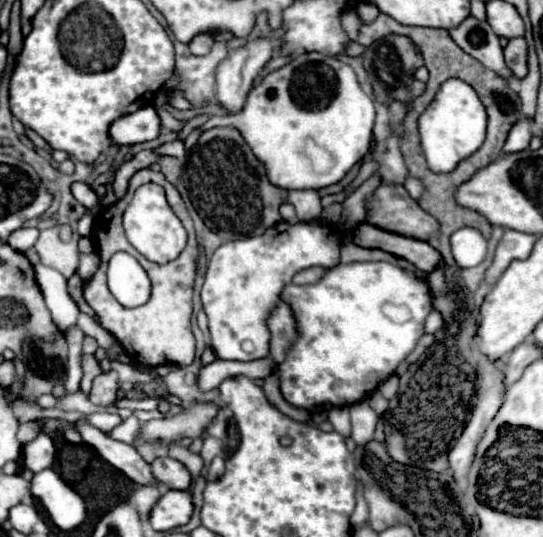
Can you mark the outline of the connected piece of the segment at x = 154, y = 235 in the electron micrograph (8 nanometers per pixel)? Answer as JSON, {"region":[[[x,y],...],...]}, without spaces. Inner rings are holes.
{"region":[[[146,183],[136,189],[130,205],[124,211],[124,231],[132,247],[154,263],[174,261],[186,247],[186,229],[168,205],[164,189],[156,183]]]}

